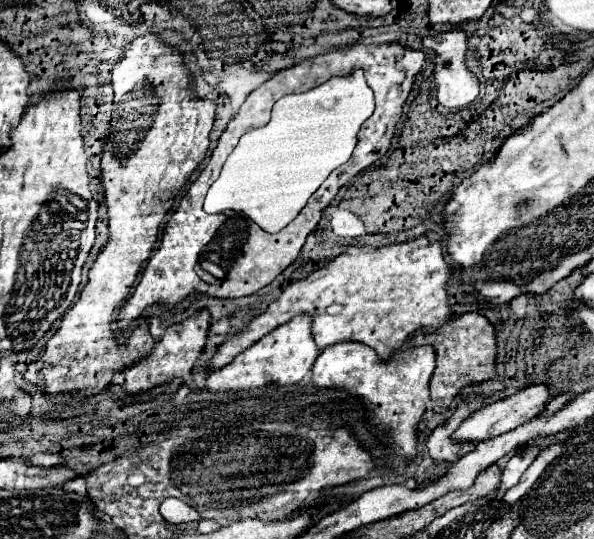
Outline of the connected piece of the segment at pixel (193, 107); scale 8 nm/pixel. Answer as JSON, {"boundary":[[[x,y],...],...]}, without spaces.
{"boundary":[[[148,33],[142,37],[136,37],[124,57],[114,63],[112,67],[112,87],[114,89],[136,89],[138,109],[128,125],[128,137],[130,137],[130,149],[128,157],[102,157],[112,159],[112,163],[100,163],[102,165],[102,189],[104,189],[104,205],[108,209],[108,231],[110,239],[100,249],[100,253],[94,259],[94,265],[88,271],[88,283],[80,293],[80,299],[66,311],[66,315],[60,319],[58,331],[48,339],[40,361],[30,363],[24,377],[26,381],[40,385],[42,391],[56,395],[64,391],[84,391],[86,395],[96,395],[100,389],[104,389],[112,375],[134,361],[146,357],[154,347],[154,337],[148,331],[148,323],[138,325],[136,329],[128,331],[126,337],[114,337],[112,331],[112,317],[118,313],[118,309],[124,305],[126,297],[130,295],[138,273],[142,271],[144,261],[150,259],[154,251],[154,243],[158,237],[158,229],[164,223],[166,213],[172,209],[176,193],[186,185],[192,171],[200,165],[204,159],[204,153],[208,149],[208,133],[214,123],[216,115],[216,101],[212,99],[200,99],[196,95],[196,83],[194,77],[184,61],[184,53],[162,41],[160,35]]]}

